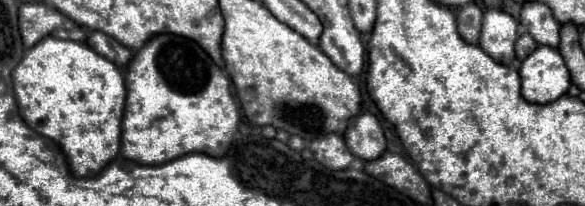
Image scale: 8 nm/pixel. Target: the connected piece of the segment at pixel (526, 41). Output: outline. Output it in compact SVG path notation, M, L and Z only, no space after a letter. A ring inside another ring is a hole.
M524 33L524 35L518 37L518 43L516 43L516 57L518 57L518 59L526 59L536 47L538 47L538 43L536 43L528 33Z

